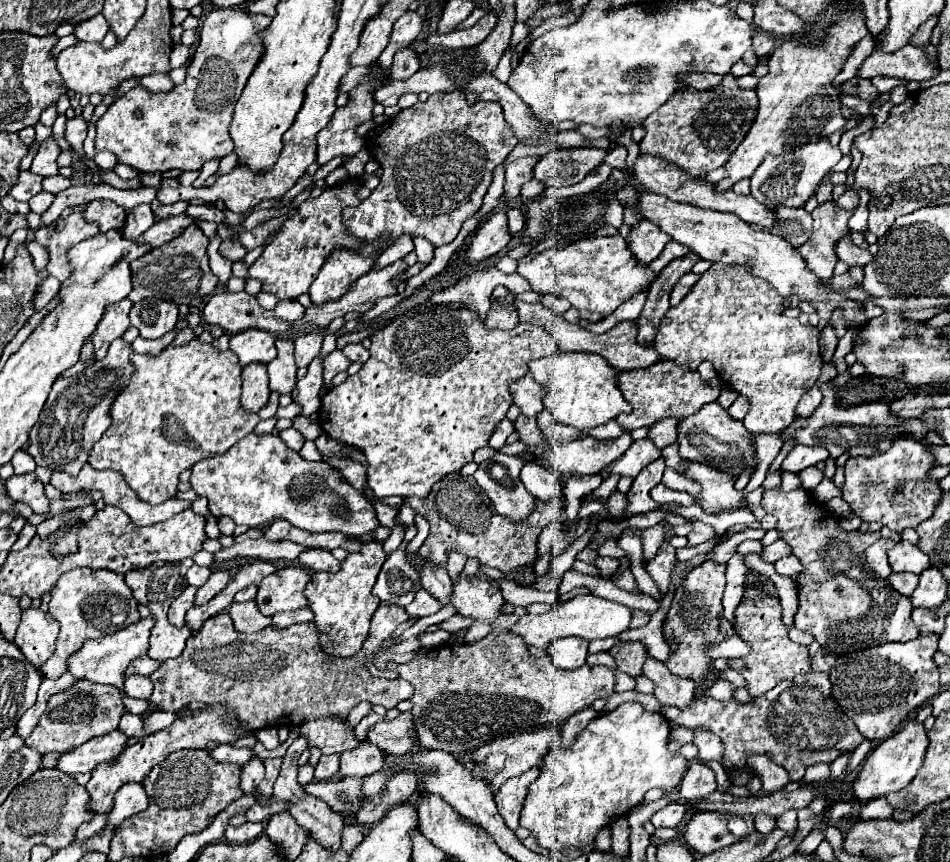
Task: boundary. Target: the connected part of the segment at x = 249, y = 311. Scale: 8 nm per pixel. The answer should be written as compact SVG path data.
M222 292L210 296L202 308L202 322L220 326L230 336L248 328L266 330L272 334L284 334L288 330L288 322L282 322L274 318L270 310L260 308L256 298L248 292Z

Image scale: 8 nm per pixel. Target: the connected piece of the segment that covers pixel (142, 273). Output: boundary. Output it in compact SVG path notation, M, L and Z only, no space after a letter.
M192 224L180 236L164 244L164 248L156 248L144 254L136 262L132 262L134 290L130 292L128 298L132 302L138 302L142 298L156 296L180 306L180 304L190 304L194 296L210 296L218 286L218 278L212 274L208 266L206 248L208 248L208 238L196 224Z

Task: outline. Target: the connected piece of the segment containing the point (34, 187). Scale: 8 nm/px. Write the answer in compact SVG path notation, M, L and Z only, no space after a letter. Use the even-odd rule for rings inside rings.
M24 170L24 172L20 172L20 178L18 178L16 186L12 186L10 194L12 194L14 200L28 202L40 190L42 190L42 176L40 174L34 174L30 170Z

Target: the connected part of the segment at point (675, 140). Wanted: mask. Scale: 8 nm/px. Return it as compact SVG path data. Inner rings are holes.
M726 78L724 84L704 92L682 86L676 96L672 96L644 121L644 138L648 140L645 150L648 154L670 160L692 178L702 178L710 170L724 166L728 156L744 140L754 122L756 106L758 98L754 90L740 90L732 84L732 78Z

